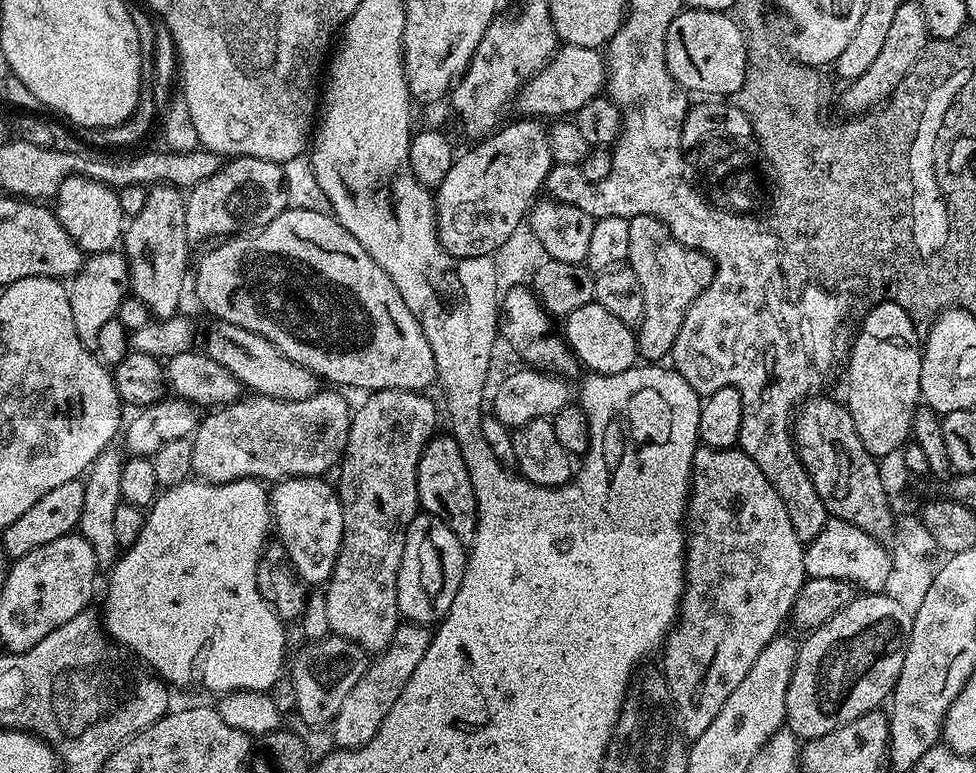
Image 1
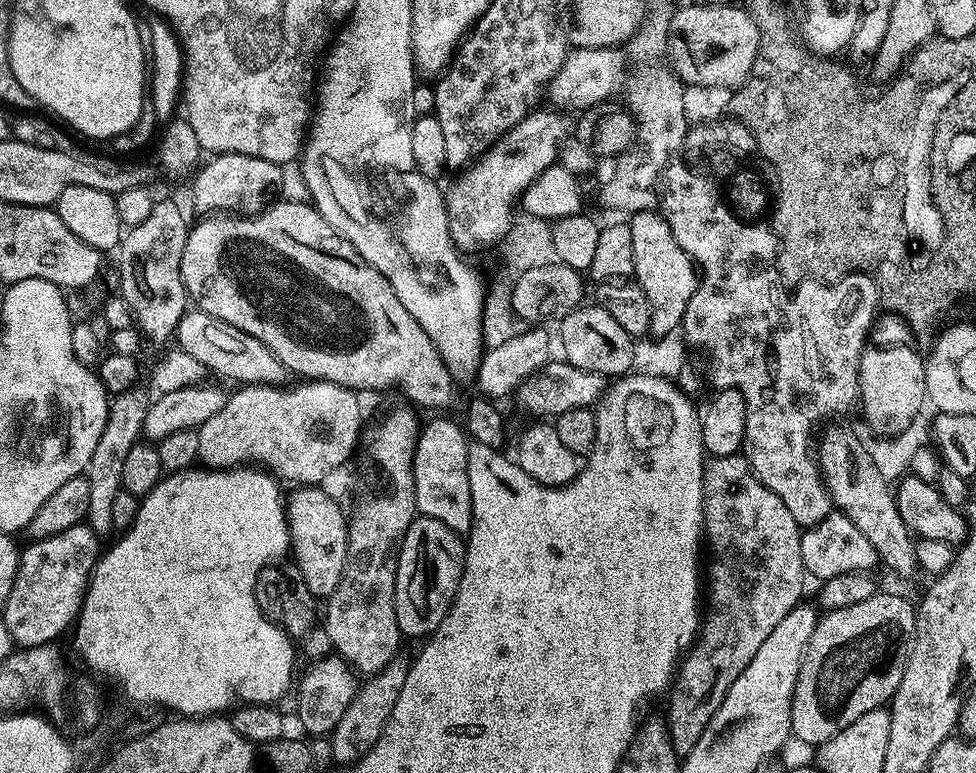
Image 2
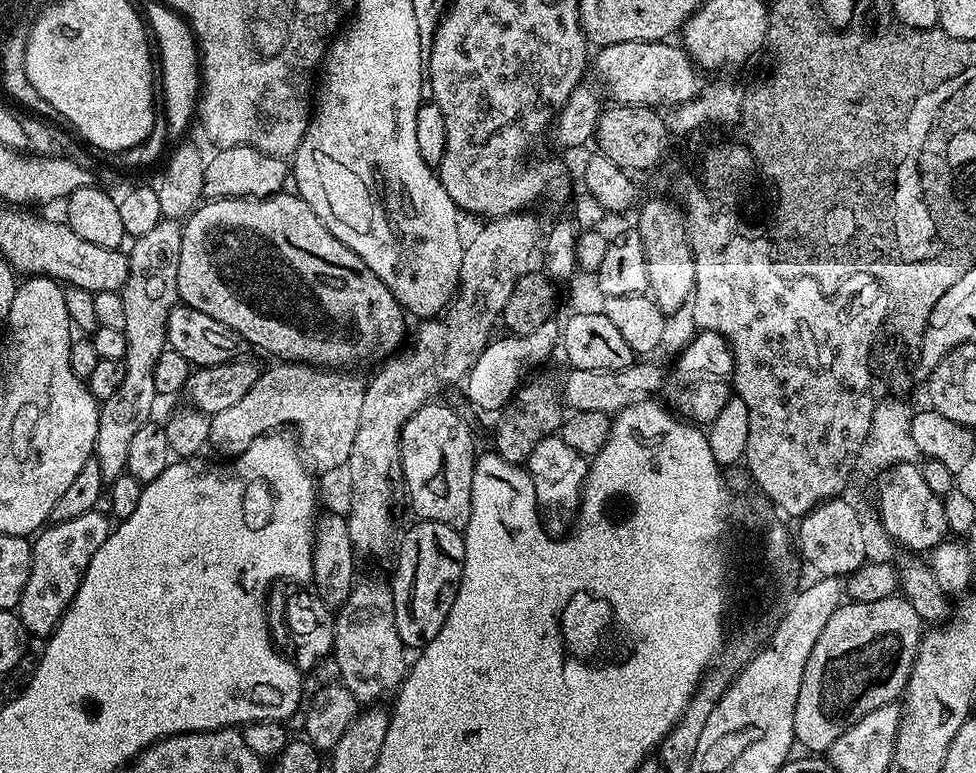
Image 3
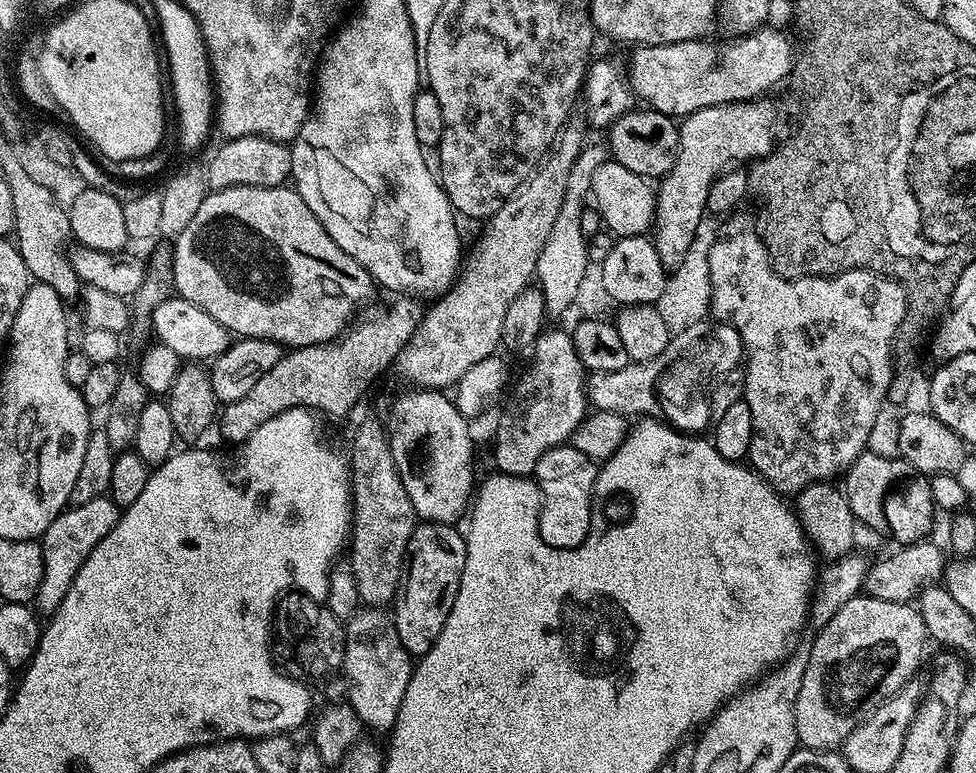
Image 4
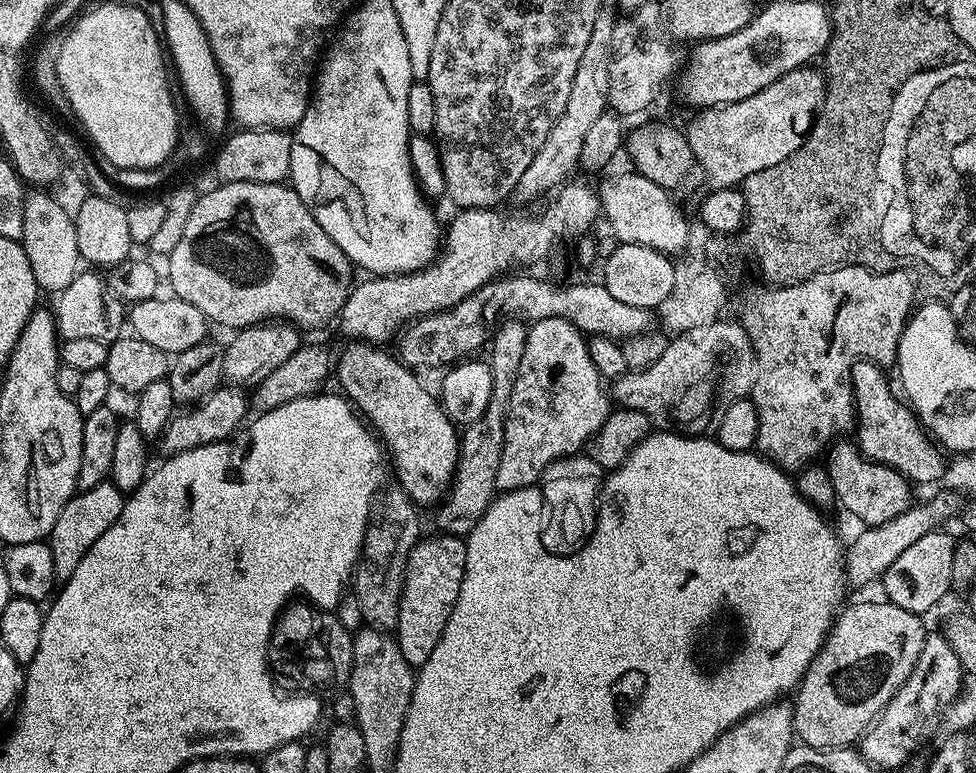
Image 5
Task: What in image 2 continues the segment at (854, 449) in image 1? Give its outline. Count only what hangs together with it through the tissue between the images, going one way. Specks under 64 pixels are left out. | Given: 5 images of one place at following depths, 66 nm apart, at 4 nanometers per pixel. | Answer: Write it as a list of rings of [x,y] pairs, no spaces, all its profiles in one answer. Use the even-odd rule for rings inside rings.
[[[832,428],[821,444],[819,441],[818,463],[833,505],[870,538],[879,563],[900,576],[917,574],[916,540],[898,514],[893,485],[879,473],[865,441],[860,441],[848,428]]]

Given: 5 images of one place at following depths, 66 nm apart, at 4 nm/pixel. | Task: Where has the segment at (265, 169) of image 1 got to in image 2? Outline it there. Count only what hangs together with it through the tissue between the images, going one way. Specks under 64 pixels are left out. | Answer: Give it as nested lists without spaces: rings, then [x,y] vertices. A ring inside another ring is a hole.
[[[221,152],[195,173],[192,200],[200,214],[243,214],[255,216],[273,203],[281,182],[281,165],[250,154]]]

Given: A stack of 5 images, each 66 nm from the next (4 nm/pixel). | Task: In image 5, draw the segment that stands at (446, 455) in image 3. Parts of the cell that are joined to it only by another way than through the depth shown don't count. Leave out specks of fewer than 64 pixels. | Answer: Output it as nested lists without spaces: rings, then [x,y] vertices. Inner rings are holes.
[[[363,340],[348,342],[340,357],[335,357],[335,379],[340,379],[343,395],[359,411],[361,408],[365,412],[363,415],[382,439],[402,491],[417,506],[439,505],[452,485],[461,433],[448,417],[443,403],[437,397],[435,400],[427,386],[416,377],[419,375],[395,355],[387,356],[384,351],[383,347]]]

